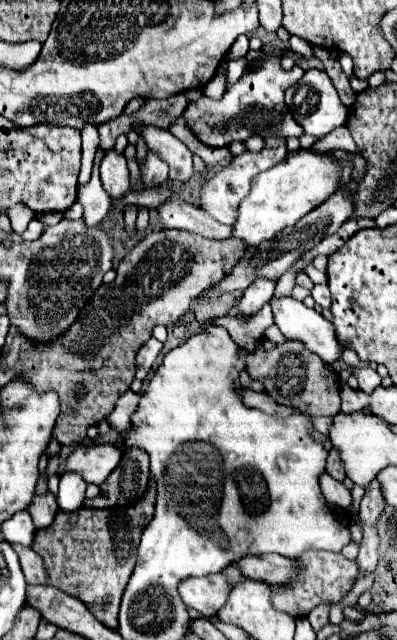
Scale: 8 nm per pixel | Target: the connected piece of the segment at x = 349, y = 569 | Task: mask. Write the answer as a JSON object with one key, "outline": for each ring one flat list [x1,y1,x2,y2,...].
{"outline":[[305,553,305,557,297,559,297,577,293,577,291,583,271,587,271,605,281,611,289,613,293,617,305,617,309,615,317,605,331,605,339,603,355,585,355,579,359,575,357,563,345,559,339,553]]}

